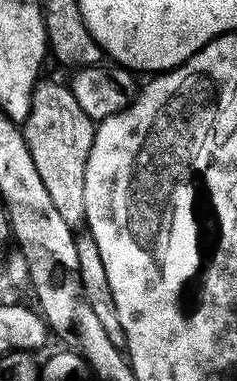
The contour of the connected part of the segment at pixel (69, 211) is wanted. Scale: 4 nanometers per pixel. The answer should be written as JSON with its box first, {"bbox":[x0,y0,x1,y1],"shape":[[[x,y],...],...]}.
{"bbox":[21,80,96,228],"shape":[[[40,80],[34,85],[30,111],[21,127],[28,152],[32,152],[32,164],[40,172],[40,181],[52,199],[52,205],[60,211],[64,224],[78,228],[86,221],[84,212],[84,168],[92,148],[96,123],[84,116],[76,96],[69,85]]]}

